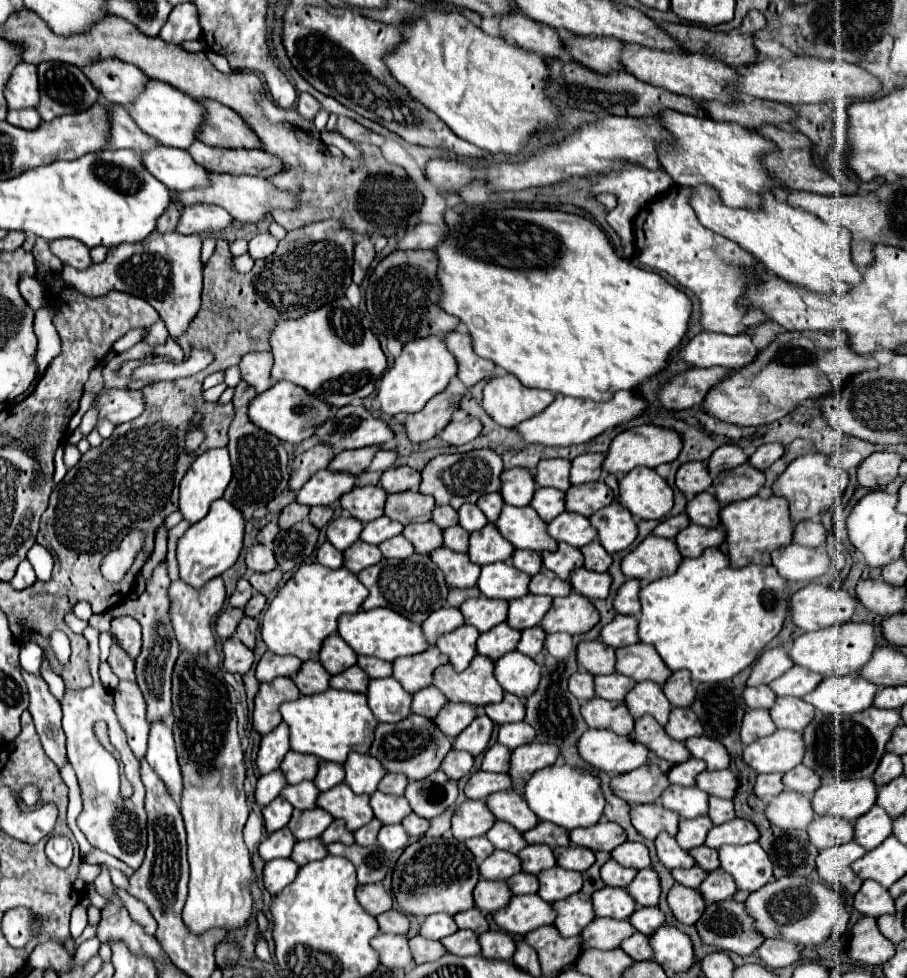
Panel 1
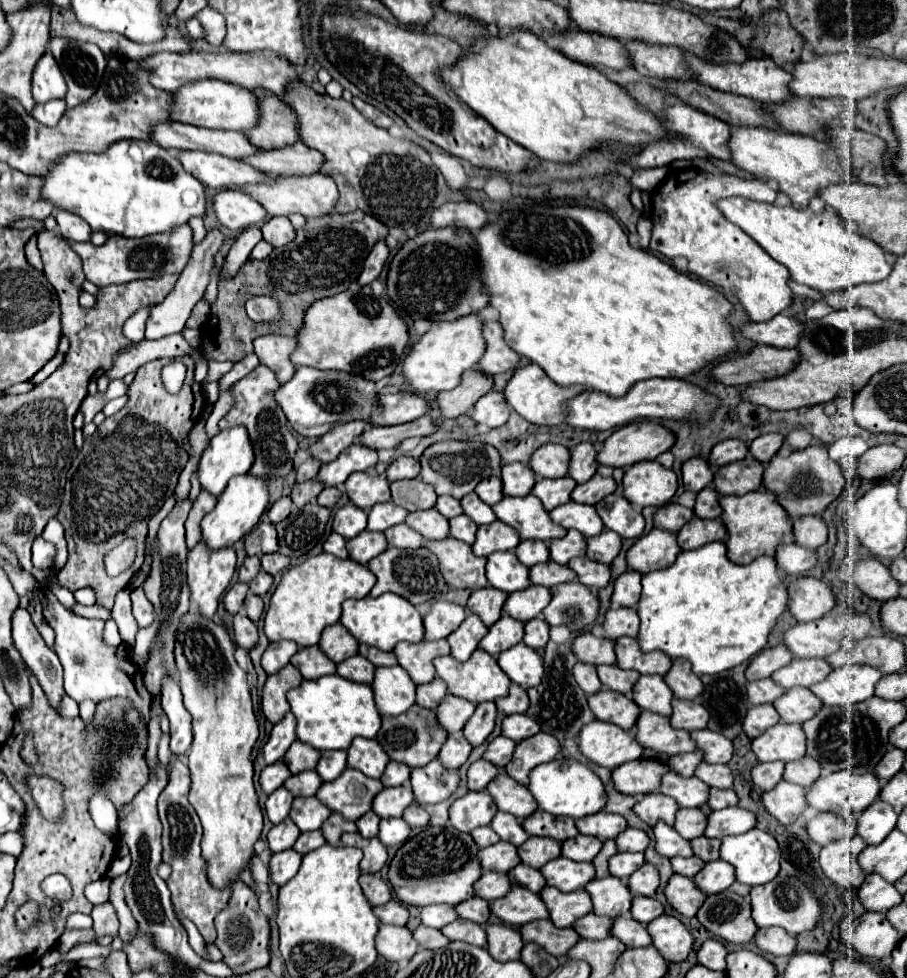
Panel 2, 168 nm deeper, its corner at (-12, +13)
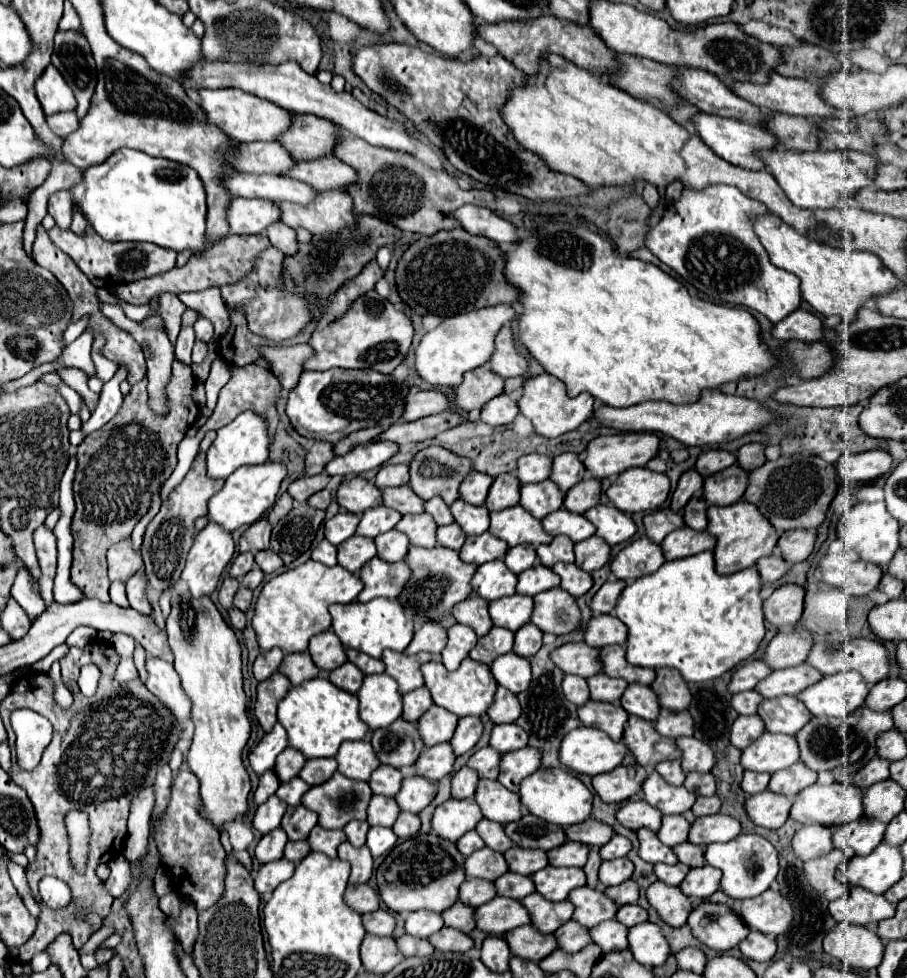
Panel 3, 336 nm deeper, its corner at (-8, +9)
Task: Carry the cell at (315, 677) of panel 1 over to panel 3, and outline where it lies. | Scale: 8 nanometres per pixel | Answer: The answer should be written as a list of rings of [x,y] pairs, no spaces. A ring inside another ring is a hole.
[[[300,652],[300,654],[288,654],[288,656],[282,660],[278,672],[284,674],[284,676],[292,682],[292,686],[298,686],[298,684],[302,684],[304,680],[316,678],[316,676],[320,674],[320,670],[314,666],[310,654],[306,654],[306,652],[304,652],[304,654],[302,654],[302,652]]]

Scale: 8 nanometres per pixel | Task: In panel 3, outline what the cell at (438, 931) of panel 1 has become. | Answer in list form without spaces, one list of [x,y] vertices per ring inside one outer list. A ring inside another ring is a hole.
[[[416,910],[410,912],[404,924],[406,934],[416,936],[416,938],[428,938],[430,934],[438,932],[444,926],[442,916],[436,912],[428,912],[428,910]]]

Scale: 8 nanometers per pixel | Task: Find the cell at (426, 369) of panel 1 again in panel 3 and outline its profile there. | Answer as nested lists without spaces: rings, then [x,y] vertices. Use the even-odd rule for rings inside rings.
[[[510,304],[490,306],[484,310],[470,310],[468,314],[458,314],[446,318],[438,328],[428,332],[420,346],[416,348],[416,370],[434,388],[456,388],[462,382],[462,374],[480,368],[492,358],[494,338],[498,330],[516,318],[516,310]]]

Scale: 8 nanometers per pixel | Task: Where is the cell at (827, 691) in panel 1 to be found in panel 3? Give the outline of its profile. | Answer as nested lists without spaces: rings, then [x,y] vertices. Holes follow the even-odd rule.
[[[836,672],[808,686],[798,694],[798,700],[814,716],[844,718],[860,708],[868,696],[868,684],[858,672]]]

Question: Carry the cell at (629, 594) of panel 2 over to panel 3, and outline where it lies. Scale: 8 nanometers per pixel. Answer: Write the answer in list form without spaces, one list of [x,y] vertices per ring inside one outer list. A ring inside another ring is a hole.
[[[610,578],[608,582],[604,582],[604,586],[592,598],[592,604],[590,604],[592,612],[596,612],[596,614],[612,614],[612,610],[616,606],[616,600],[618,600],[620,592],[624,590],[624,586],[626,584],[616,580],[616,578]]]

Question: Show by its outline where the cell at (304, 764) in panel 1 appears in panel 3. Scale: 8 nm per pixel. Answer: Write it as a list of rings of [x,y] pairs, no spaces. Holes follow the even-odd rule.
[[[286,748],[278,754],[274,772],[280,778],[280,782],[288,782],[298,776],[298,772],[302,770],[304,764],[306,764],[306,758],[302,752],[296,752],[296,748]]]

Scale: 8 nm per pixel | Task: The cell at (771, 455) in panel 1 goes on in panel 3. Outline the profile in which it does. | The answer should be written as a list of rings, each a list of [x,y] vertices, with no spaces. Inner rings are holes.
[[[744,444],[738,450],[738,466],[746,472],[752,472],[754,468],[762,466],[766,462],[764,458],[764,446],[762,444]]]

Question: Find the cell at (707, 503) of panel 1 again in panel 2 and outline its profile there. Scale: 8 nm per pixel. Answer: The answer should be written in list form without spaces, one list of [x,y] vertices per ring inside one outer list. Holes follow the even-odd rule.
[[[712,486],[700,490],[700,494],[696,496],[694,514],[698,518],[718,518],[722,514],[722,508],[718,502],[718,492]]]

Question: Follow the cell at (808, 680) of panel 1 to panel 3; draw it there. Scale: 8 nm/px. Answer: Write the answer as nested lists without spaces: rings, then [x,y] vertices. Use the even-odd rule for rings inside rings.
[[[804,662],[794,668],[784,668],[784,670],[772,672],[768,678],[758,682],[754,690],[758,694],[762,694],[764,698],[776,698],[776,696],[784,696],[784,694],[794,696],[794,694],[802,692],[804,688],[816,684],[820,678],[822,678],[822,674]]]

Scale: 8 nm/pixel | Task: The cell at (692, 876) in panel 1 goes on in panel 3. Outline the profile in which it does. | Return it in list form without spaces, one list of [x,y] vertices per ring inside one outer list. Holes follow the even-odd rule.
[[[654,864],[654,874],[658,876],[660,882],[668,884],[668,886],[678,886],[686,874],[688,874],[688,866],[684,864],[674,864],[674,866],[668,866],[668,864]]]

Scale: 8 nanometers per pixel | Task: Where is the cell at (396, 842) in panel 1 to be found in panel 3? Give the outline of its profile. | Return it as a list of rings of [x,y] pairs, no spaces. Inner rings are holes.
[[[372,826],[368,830],[368,836],[366,836],[366,846],[370,848],[372,856],[378,858],[382,856],[384,852],[392,850],[396,844],[396,834],[392,834],[390,828],[384,828],[384,826]]]

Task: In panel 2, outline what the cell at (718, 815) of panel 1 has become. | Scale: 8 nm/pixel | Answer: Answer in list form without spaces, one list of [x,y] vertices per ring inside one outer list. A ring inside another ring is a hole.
[[[710,788],[710,800],[708,800],[708,806],[712,810],[720,810],[720,808],[726,808],[726,806],[736,806],[738,804],[738,796],[732,788],[728,790],[720,790],[720,788]]]

